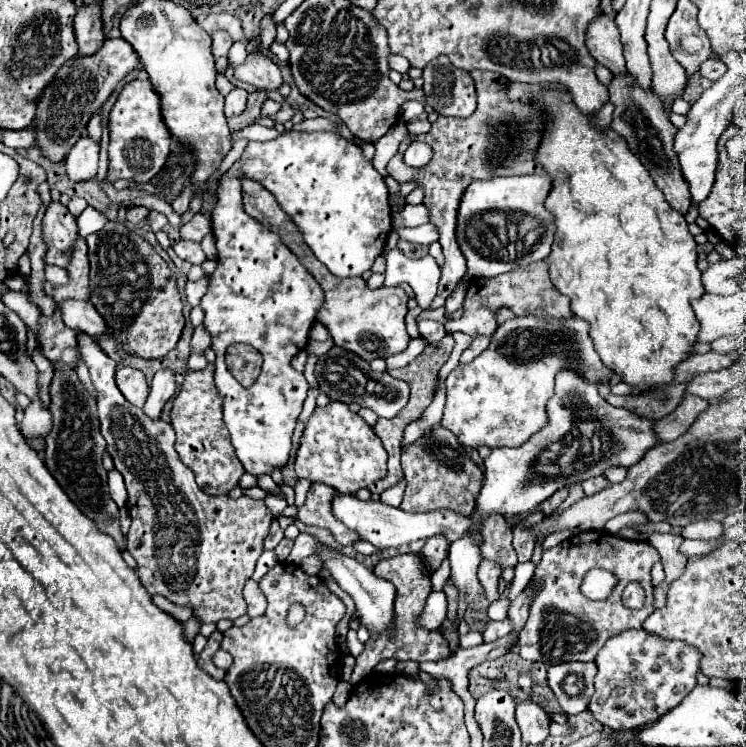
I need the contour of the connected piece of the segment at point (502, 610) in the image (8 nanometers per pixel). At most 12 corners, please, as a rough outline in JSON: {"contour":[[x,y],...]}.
{"contour":[[501,596],[489,606],[491,620],[505,620],[509,600]]}

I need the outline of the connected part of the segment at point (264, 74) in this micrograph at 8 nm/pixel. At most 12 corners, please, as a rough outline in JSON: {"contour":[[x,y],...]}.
{"contour":[[263,54],[247,56],[235,78],[263,90],[283,84],[279,66]]}

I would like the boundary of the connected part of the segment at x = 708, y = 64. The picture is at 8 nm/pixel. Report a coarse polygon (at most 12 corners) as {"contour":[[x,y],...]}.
{"contour":[[719,58],[699,66],[699,74],[711,82],[719,80],[727,68]]}

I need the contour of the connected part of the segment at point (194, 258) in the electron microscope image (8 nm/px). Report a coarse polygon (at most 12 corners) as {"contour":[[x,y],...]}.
{"contour":[[177,240],[173,250],[179,258],[201,264],[207,260],[199,242]]}

